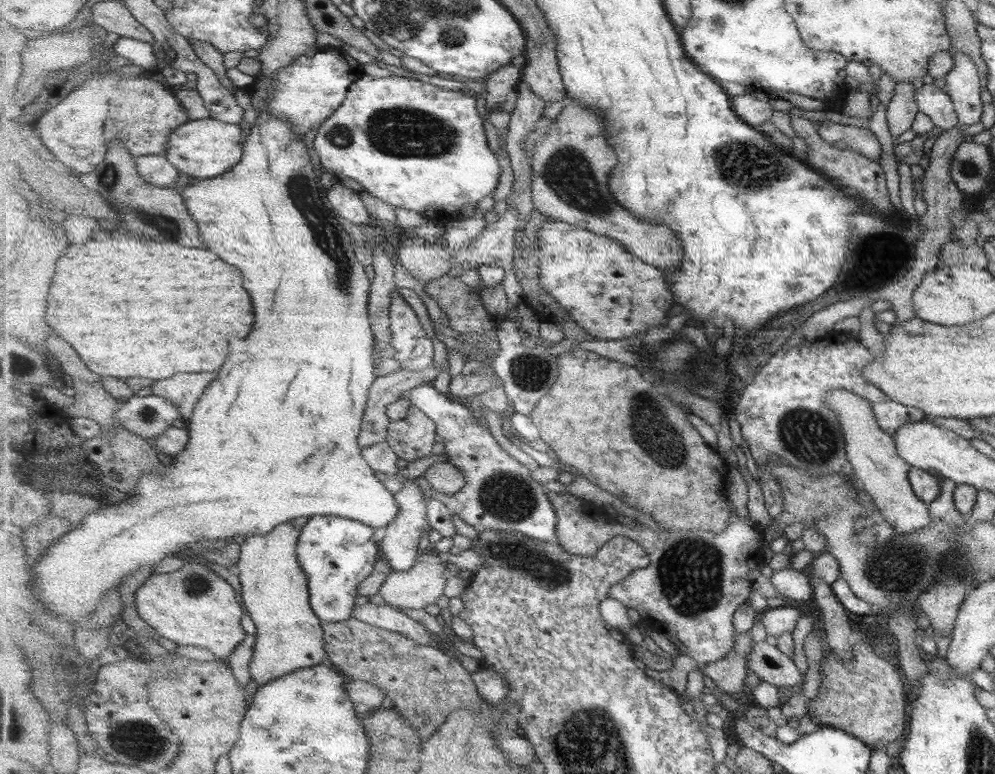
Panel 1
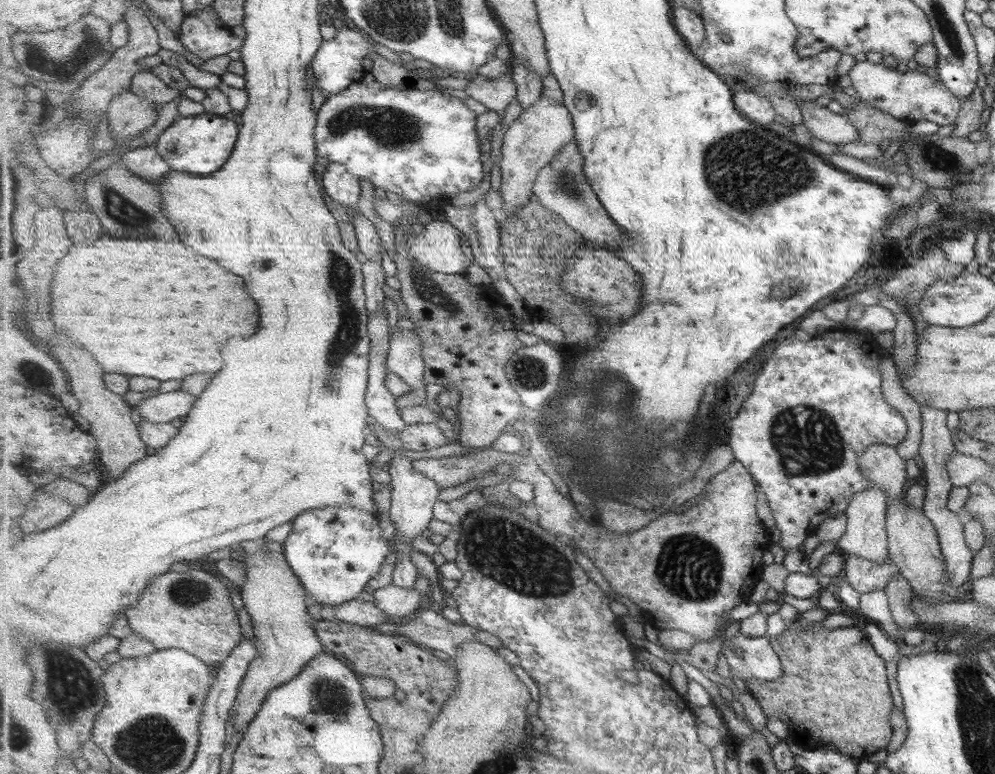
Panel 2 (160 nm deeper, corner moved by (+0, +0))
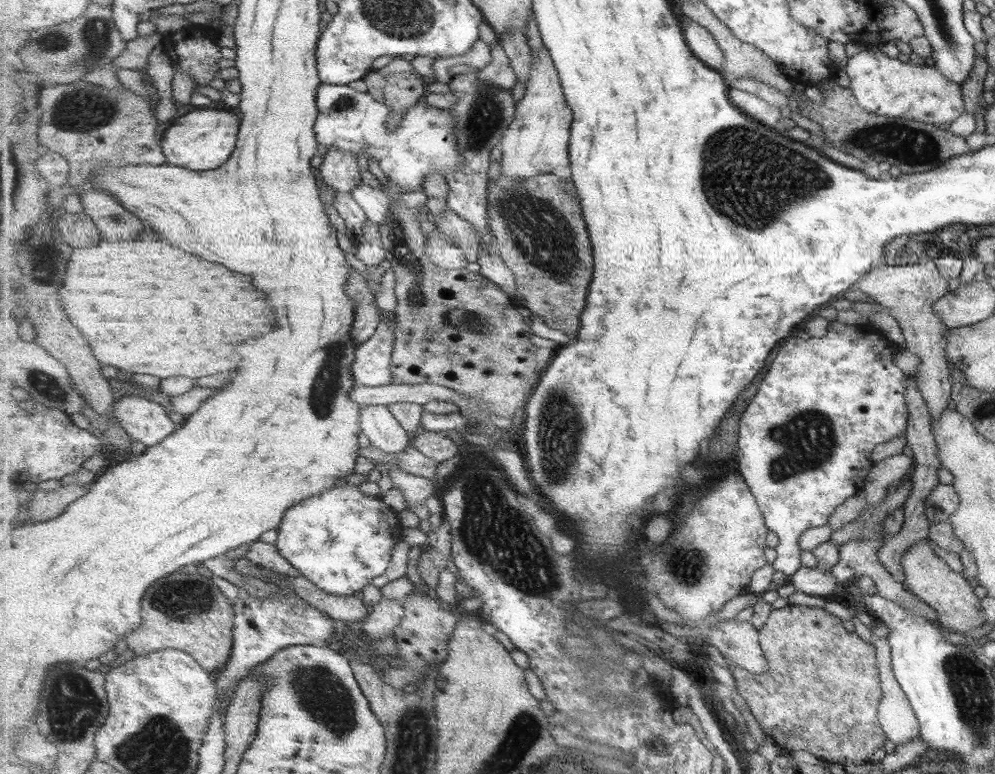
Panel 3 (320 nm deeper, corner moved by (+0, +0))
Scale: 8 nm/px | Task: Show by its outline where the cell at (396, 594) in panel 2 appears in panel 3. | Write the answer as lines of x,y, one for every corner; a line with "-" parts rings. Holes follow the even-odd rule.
382,597
359,626
371,638
383,641
395,635
395,629
401,624
403,615
404,608
401,600
385,600

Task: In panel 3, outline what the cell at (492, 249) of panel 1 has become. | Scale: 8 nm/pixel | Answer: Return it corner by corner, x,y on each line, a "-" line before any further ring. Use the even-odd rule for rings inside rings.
546,47
539,52
533,52
531,76
526,86
525,95
517,104
515,120
510,129
505,131
500,146
502,149
501,172
503,175
516,179
536,177
555,172
555,168
561,168
561,166
571,166
569,147
574,112
565,96
559,71

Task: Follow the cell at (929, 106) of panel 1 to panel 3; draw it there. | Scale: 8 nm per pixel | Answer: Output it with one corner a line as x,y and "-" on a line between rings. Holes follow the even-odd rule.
871,46
848,58
844,66
849,77
848,89
867,112
931,125
950,123
963,112
960,85
947,81
934,66
913,58
886,57
879,50
870,50

